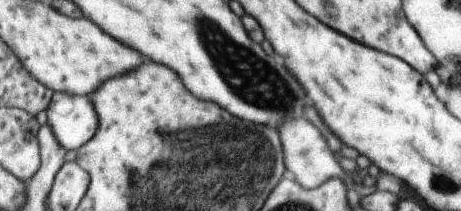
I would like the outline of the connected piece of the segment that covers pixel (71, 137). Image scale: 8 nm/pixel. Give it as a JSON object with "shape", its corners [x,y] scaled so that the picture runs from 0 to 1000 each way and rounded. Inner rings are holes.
{"shape":[[[124,436],[104,531],[104,583],[117,607],[134,692],[167,716],[200,673],[213,635],[213,521],[197,455]]]}

